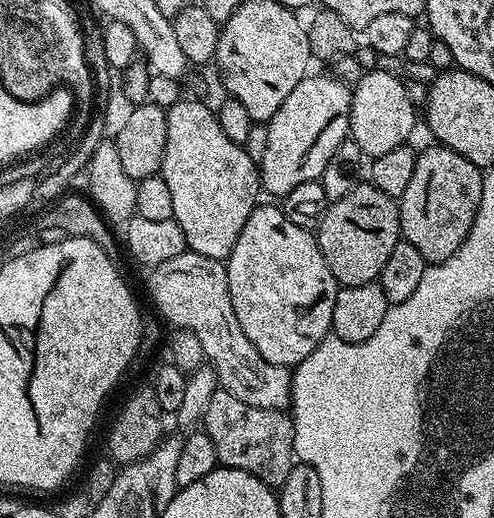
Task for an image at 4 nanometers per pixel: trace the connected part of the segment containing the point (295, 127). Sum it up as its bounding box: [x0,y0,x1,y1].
[259,75,353,199]

